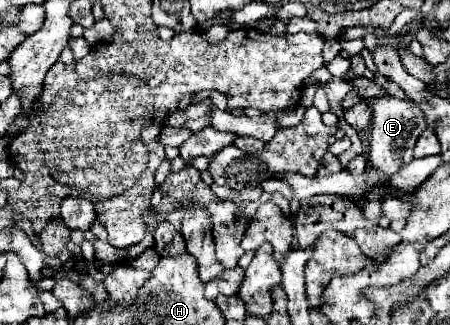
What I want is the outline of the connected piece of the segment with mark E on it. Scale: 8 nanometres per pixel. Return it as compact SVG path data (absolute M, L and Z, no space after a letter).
M369 97L365 99L367 107L371 109L371 127L369 127L369 161L373 167L381 169L385 177L395 175L403 163L409 163L413 159L413 147L417 143L417 137L421 131L427 129L425 115L419 107L419 103L411 99L391 99L391 97Z

